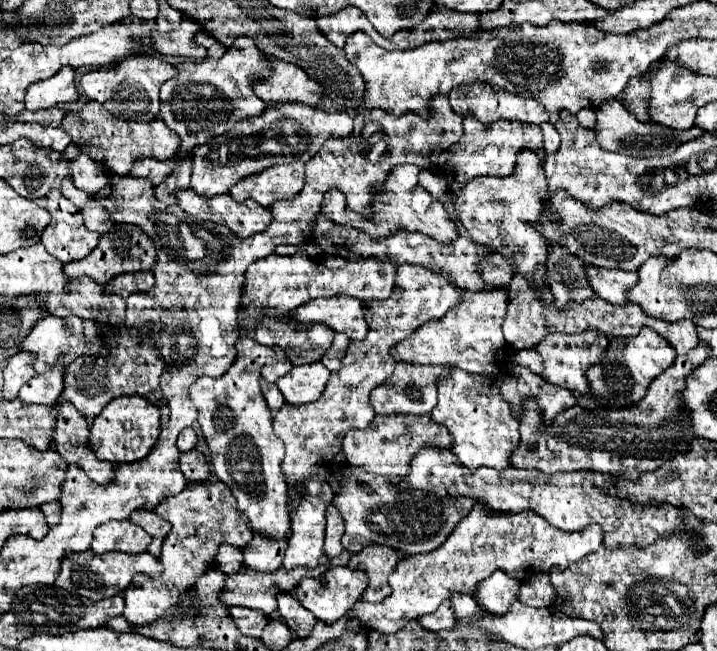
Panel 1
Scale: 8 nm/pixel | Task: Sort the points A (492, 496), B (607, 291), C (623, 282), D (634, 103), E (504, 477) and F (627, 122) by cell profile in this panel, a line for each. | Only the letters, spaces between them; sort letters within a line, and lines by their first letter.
A E
B C
D
F

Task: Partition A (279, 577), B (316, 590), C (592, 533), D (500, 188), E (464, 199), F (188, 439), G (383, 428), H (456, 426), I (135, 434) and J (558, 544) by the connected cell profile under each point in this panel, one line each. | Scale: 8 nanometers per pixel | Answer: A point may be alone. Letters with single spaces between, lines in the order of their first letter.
A
B
C J
D E
F
G
H
I

